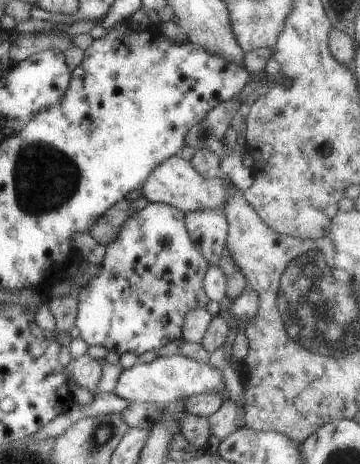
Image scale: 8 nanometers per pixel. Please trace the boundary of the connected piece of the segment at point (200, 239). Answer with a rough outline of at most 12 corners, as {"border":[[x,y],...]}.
{"border":[[221,208],[184,214],[191,241],[218,265],[225,251]]}

